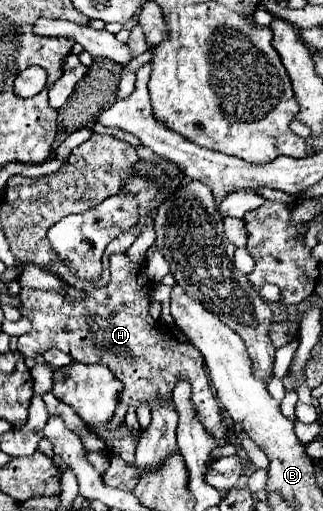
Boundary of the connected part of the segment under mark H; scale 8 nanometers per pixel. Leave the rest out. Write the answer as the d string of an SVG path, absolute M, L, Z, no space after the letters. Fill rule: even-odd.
M116 253L110 257L110 271L110 285L90 291L80 303L72 303L60 293L22 289L22 317L30 319L32 329L18 337L18 351L24 357L36 359L48 349L60 349L74 361L106 365L116 379L124 383L120 401L134 409L142 403L152 405L154 399L172 397L176 381L186 379L192 385L192 403L198 421L216 441L220 441L220 445L224 445L228 441L228 425L222 417L218 397L214 397L208 385L202 355L188 341L164 335L160 323L150 317L148 307L154 283L148 279L144 265L130 261L126 253Z

